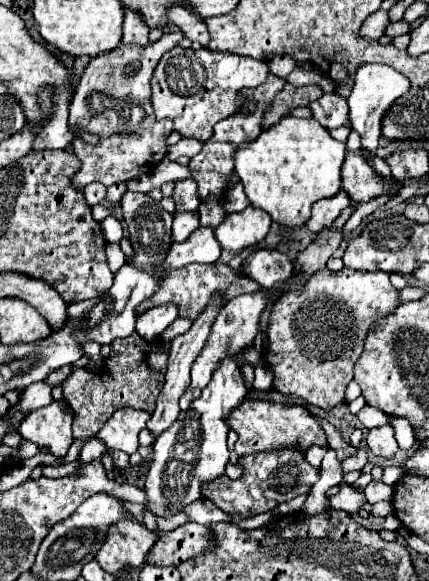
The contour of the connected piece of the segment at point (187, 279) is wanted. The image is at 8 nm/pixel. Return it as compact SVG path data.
M219 262L214 264L192 263L192 266L184 266L180 270L168 272L162 280L162 288L146 304L142 304L138 308L138 314L142 314L144 310L148 310L152 306L158 306L164 302L174 302L174 304L178 304L180 316L194 320L206 308L206 304L210 302L210 296L214 292L224 292L224 298L230 300L238 294L250 294L250 292L260 292L260 290L264 290L264 288L258 282L252 282L252 278L236 278L236 272L225 264Z

